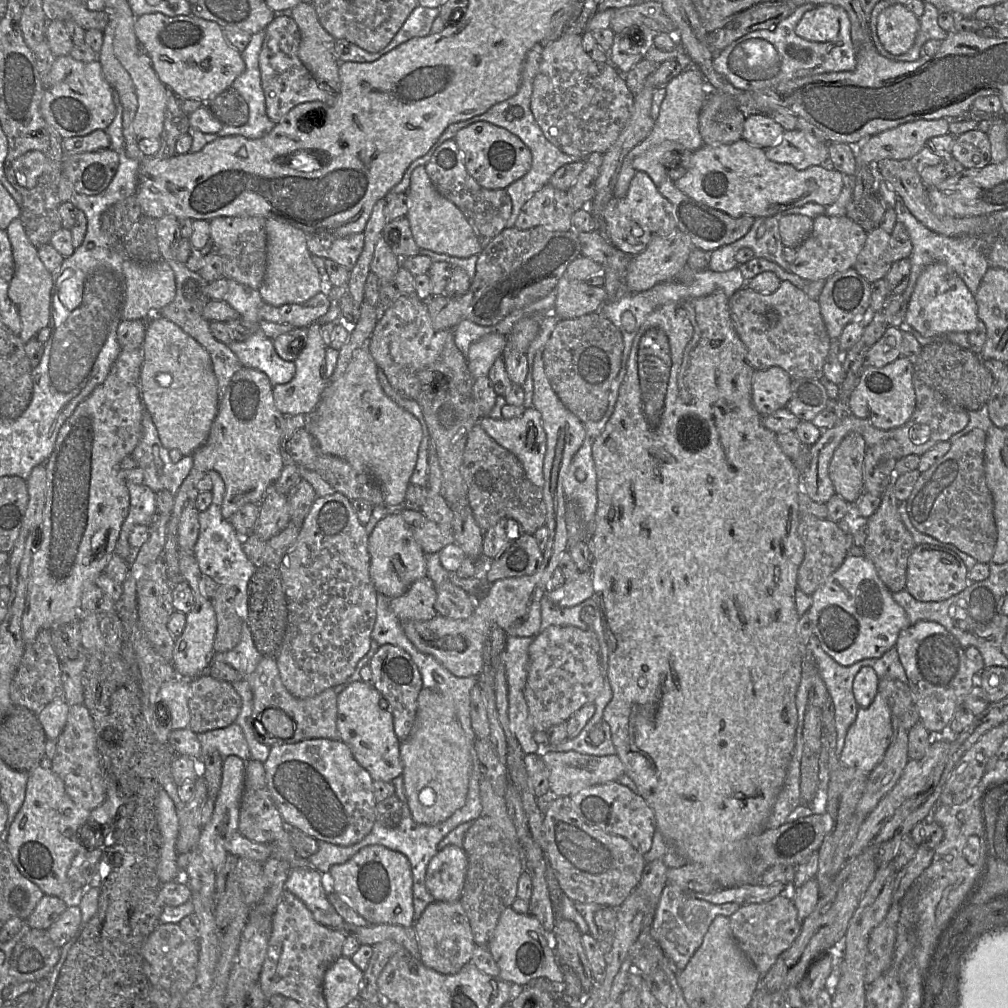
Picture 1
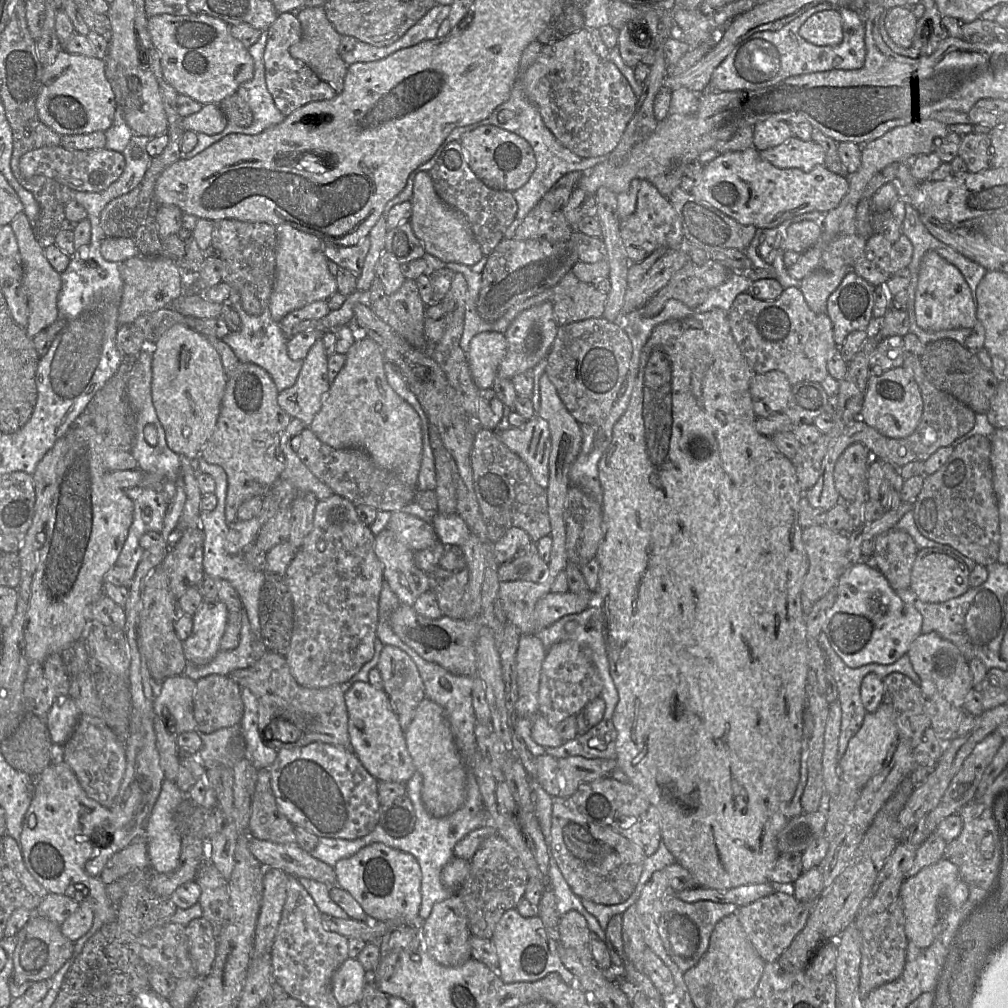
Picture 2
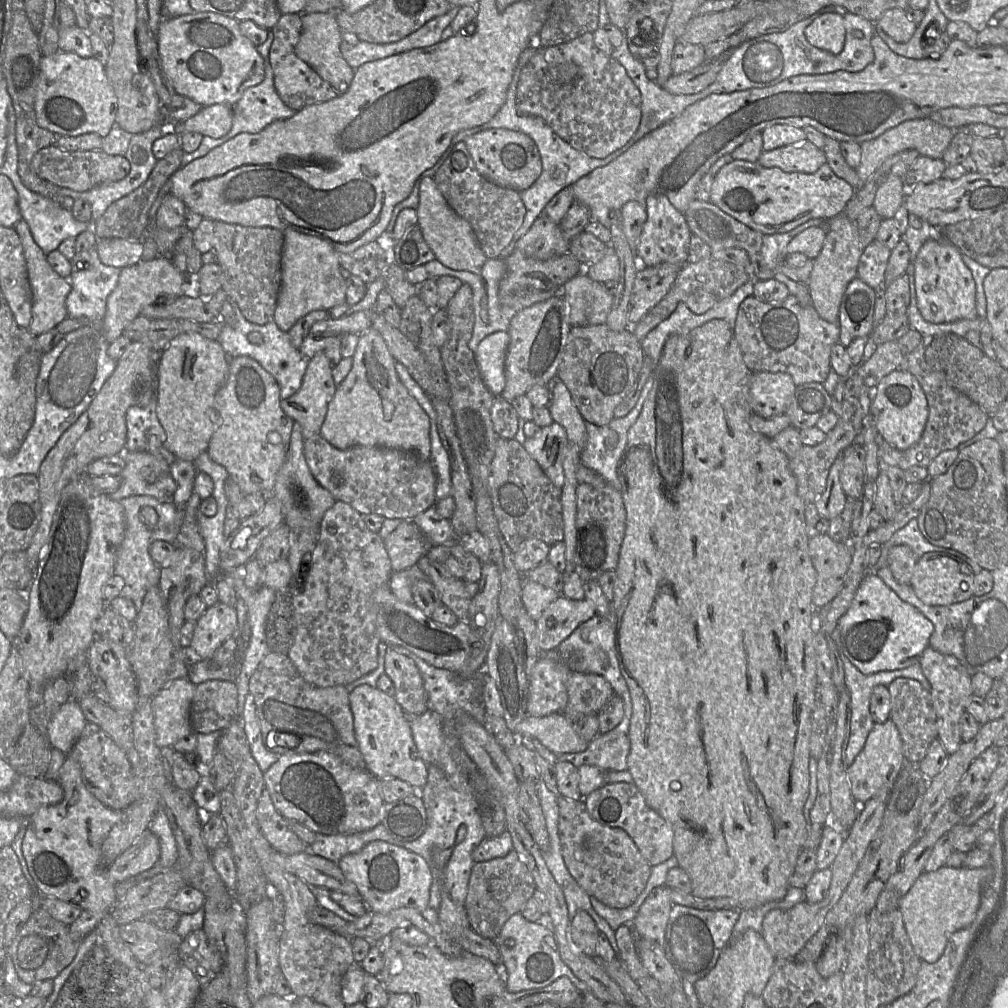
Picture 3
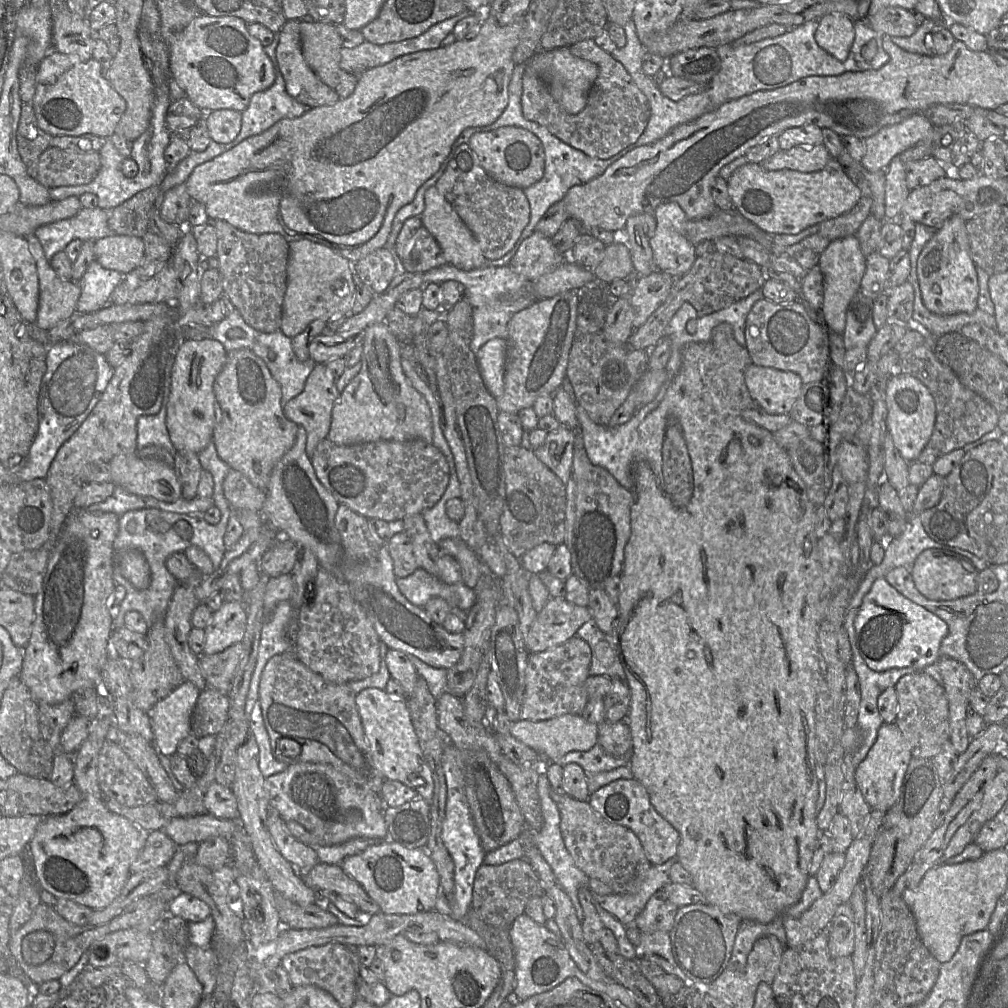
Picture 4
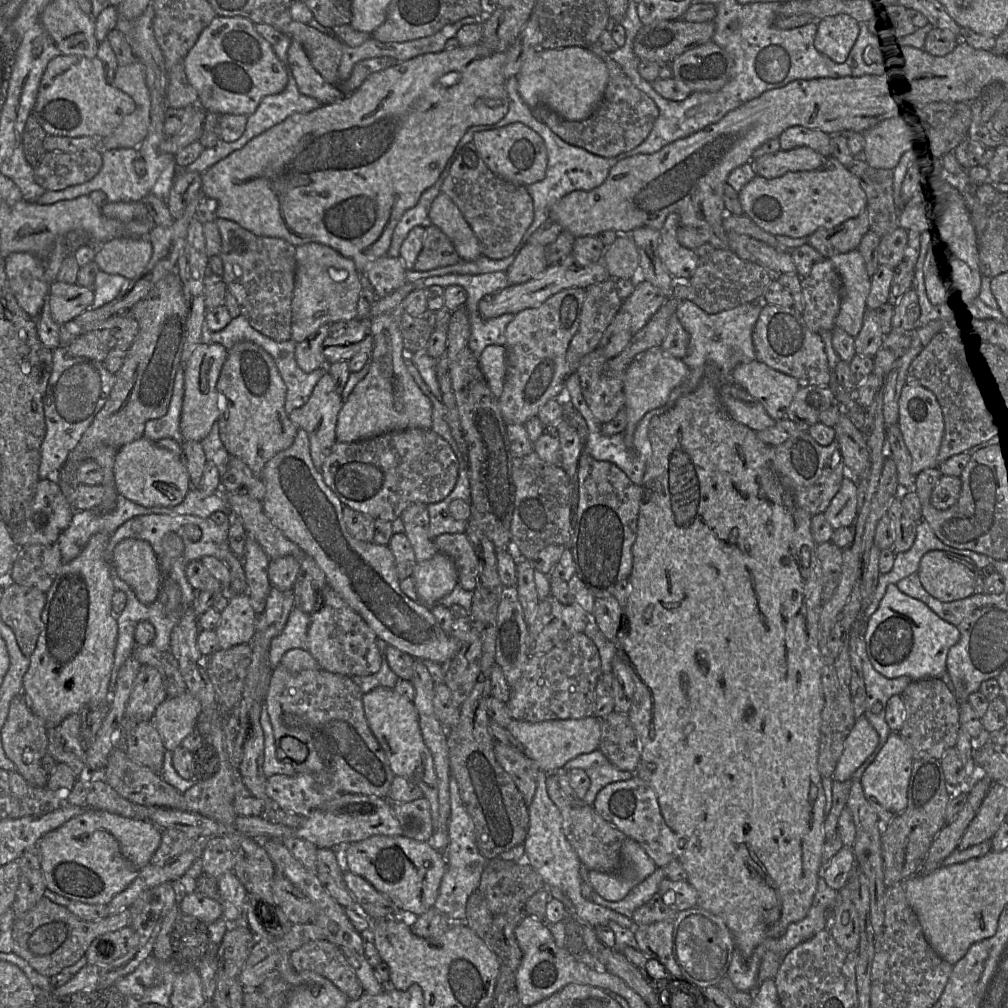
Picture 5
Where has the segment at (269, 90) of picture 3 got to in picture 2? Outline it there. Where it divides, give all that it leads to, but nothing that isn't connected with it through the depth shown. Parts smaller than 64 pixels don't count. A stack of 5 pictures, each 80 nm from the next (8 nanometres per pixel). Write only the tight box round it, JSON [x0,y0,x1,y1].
[182,30,286,159]

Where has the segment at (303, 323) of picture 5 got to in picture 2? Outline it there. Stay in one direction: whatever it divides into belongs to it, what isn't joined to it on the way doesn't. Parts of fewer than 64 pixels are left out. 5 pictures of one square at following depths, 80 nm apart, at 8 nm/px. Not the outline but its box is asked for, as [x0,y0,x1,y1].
[269,225,338,323]

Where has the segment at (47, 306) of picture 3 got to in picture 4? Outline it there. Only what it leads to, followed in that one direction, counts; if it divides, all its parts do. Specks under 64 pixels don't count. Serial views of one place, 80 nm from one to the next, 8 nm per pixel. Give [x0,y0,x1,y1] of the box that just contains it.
[25,234,81,331]

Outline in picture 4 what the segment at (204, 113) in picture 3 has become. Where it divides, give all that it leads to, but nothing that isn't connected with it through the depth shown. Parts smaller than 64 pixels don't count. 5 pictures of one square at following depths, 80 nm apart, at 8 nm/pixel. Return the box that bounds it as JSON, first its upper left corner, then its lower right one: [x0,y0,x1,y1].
[205,109,242,143]

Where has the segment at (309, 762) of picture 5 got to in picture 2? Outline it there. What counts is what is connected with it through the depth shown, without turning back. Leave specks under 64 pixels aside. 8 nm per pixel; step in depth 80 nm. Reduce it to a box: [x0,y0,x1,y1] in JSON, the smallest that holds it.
[228,653,350,749]

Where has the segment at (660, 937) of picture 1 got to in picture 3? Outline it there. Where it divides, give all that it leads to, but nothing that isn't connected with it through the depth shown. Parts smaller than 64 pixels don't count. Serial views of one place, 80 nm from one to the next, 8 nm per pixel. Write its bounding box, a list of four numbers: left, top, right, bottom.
[664,904,739,984]

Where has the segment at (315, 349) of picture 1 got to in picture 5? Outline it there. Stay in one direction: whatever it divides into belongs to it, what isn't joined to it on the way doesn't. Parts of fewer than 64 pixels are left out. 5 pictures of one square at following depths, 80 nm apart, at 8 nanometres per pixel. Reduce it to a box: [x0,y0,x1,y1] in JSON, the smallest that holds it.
[288,373,342,472]

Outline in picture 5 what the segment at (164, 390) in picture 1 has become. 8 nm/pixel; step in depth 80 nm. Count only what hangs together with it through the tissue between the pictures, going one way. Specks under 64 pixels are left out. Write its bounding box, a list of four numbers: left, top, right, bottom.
[179,343,228,441]

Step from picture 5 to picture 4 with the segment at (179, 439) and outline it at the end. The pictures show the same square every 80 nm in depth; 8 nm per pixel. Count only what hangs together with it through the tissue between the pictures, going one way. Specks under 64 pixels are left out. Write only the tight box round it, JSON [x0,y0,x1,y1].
[137,389,177,456]

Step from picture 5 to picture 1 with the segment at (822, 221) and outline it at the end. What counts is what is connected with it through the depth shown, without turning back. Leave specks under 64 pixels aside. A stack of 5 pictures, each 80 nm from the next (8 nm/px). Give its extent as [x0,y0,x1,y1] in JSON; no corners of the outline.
[674,139,846,218]

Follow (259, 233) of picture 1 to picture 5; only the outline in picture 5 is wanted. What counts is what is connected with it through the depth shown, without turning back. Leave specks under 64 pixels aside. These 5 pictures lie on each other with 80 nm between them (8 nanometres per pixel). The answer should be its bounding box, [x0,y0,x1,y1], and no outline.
[214,218,296,342]

